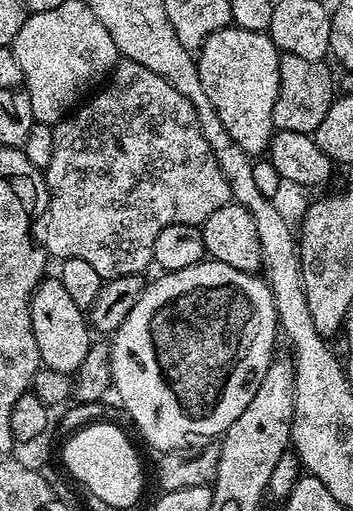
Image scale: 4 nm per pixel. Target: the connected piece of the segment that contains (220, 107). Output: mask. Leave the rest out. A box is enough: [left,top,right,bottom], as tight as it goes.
[195,25,281,157]

